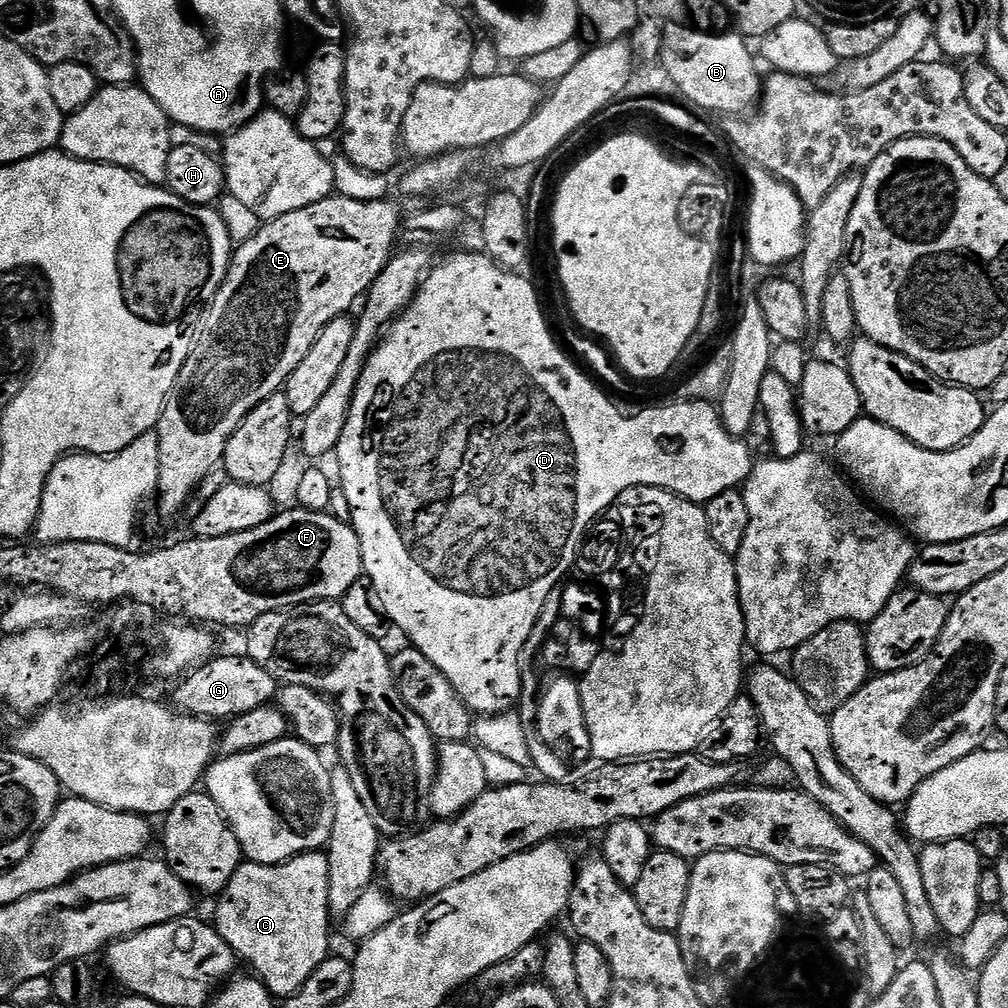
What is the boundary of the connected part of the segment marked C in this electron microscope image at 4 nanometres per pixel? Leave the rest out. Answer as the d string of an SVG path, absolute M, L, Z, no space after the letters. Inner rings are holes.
M320 850L304 852L281 864L244 862L219 893L216 933L253 968L251 971L263 980L273 997L293 996L330 955L329 874L328 857Z

